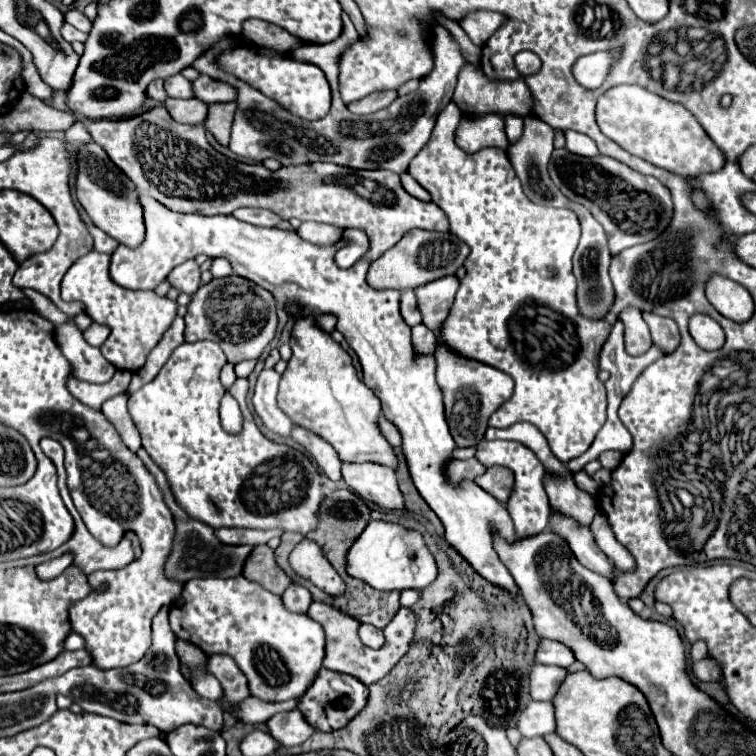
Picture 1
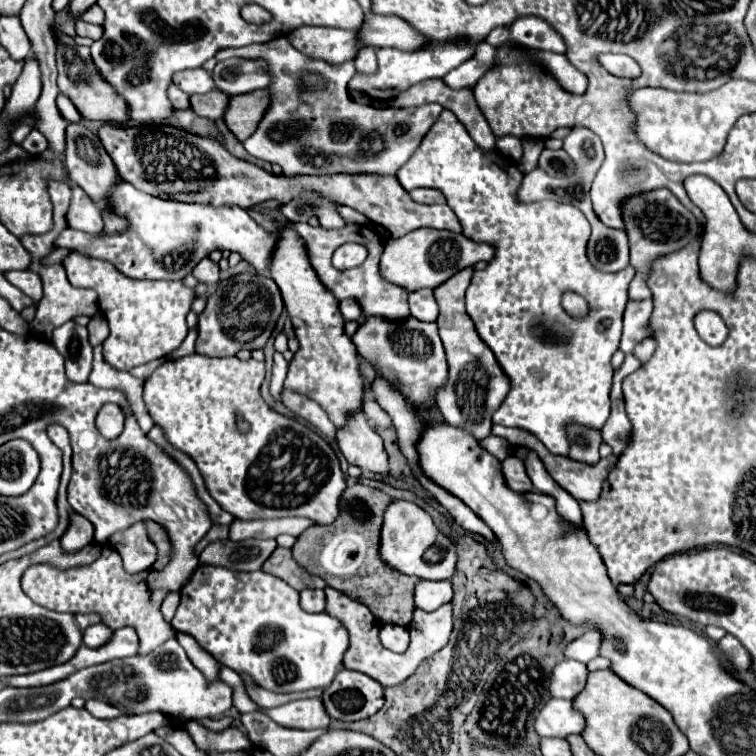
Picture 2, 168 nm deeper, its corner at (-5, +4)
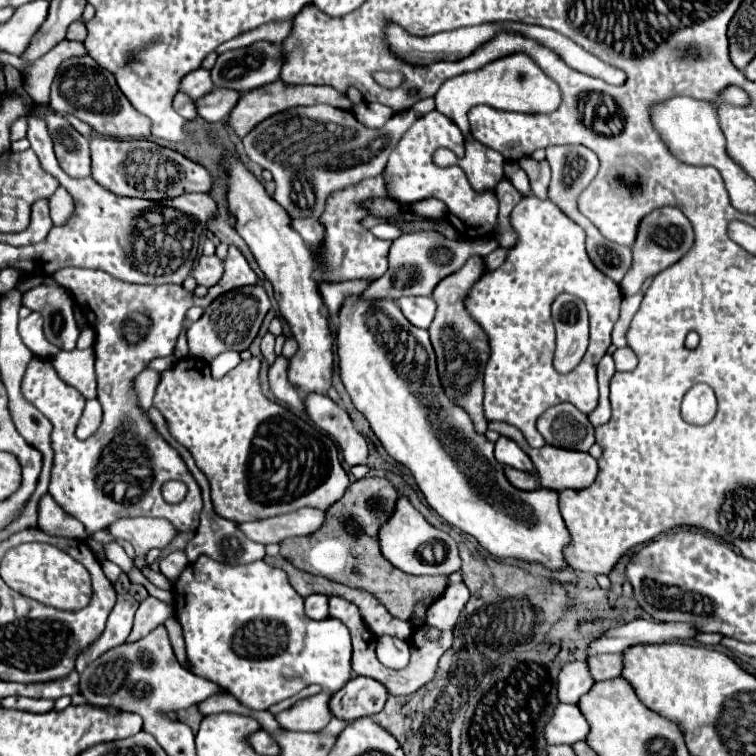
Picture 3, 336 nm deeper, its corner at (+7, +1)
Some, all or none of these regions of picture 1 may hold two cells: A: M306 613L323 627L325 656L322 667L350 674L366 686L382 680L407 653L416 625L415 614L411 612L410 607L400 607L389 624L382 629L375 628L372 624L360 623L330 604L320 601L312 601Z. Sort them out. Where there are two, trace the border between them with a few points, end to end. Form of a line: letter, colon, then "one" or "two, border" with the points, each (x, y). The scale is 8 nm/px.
A: two, border (360, 623), (357, 626), (358, 638), (373, 648), (383, 643), (382, 629)

